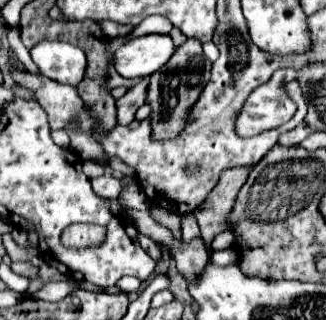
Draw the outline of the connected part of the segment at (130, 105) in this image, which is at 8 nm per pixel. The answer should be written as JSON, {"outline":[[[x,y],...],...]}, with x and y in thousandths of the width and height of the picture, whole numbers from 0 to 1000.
{"outline":[[[433,247],[420,266],[396,272],[371,309],[359,309],[365,391],[396,391],[402,372],[414,372],[414,347],[445,322],[445,291],[451,291],[451,247]]]}

